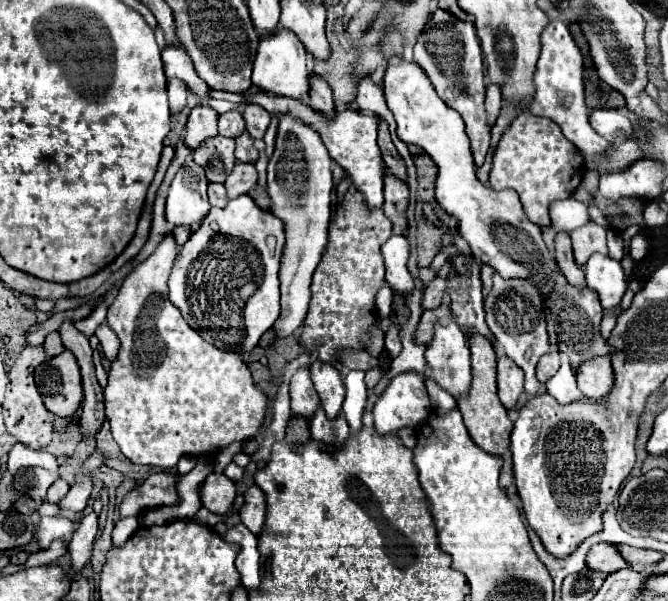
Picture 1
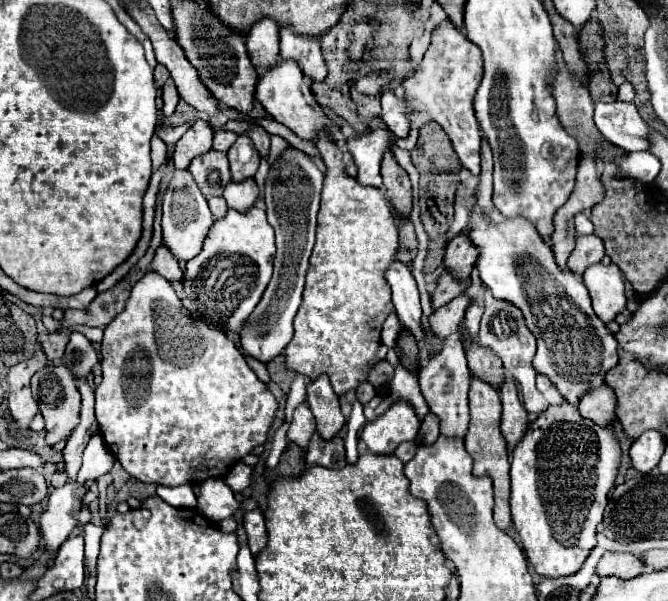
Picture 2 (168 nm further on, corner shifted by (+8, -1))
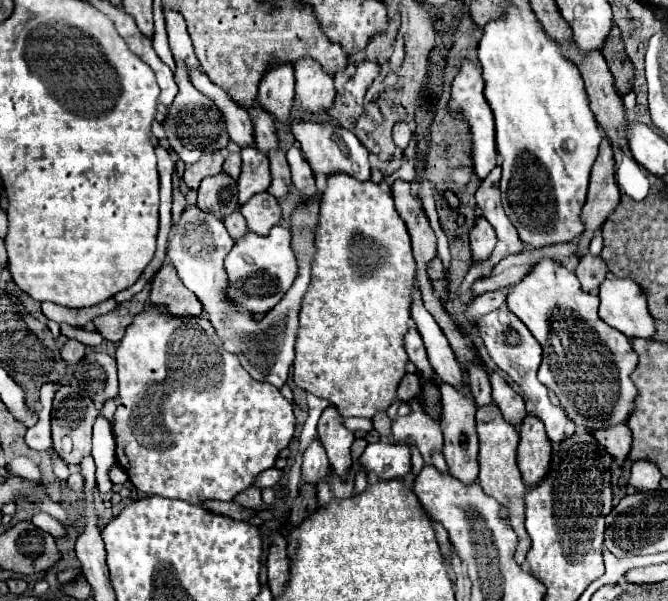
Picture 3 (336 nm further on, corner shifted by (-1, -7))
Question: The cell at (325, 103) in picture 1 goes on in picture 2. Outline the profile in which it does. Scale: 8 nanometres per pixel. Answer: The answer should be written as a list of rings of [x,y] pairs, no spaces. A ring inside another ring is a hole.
[[[320,134],[316,146],[328,172],[324,176],[316,246],[310,256],[304,298],[294,318],[294,336],[284,348],[284,356],[290,370],[312,380],[326,374],[332,388],[344,394],[366,380],[368,370],[376,362],[382,322],[392,312],[390,286],[384,280],[384,270],[396,258],[398,230],[384,194],[344,174],[342,150],[334,138]]]

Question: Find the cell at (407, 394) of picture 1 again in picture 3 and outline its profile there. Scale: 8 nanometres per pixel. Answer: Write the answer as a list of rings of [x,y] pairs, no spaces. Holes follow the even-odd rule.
[[[375,442],[365,448],[359,462],[365,470],[375,472],[379,480],[403,480],[411,470],[411,450],[407,444]]]

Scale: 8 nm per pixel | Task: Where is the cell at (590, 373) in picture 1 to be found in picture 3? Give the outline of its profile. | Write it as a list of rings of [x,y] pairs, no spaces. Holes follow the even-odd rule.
[[[619,424],[615,428],[607,428],[607,430],[597,430],[593,434],[601,448],[607,450],[607,454],[613,456],[613,460],[621,466],[631,450],[631,430],[627,428],[627,424]]]

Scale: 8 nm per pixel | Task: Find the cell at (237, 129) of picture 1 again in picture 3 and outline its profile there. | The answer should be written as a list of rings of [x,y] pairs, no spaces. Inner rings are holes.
[[[229,154],[223,164],[223,172],[227,172],[231,178],[239,178],[241,174],[241,156],[239,154]]]

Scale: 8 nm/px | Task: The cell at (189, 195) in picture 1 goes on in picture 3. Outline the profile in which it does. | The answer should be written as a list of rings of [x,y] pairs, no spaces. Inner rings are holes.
[[[313,196],[305,206],[295,210],[291,218],[291,234],[293,234],[293,250],[297,252],[299,260],[299,276],[291,290],[285,294],[285,298],[265,314],[265,318],[257,320],[249,312],[243,312],[243,308],[235,308],[227,300],[227,272],[223,266],[223,260],[227,252],[233,248],[235,240],[225,230],[223,222],[209,216],[207,212],[201,212],[197,206],[187,208],[179,220],[177,226],[173,226],[169,236],[169,258],[181,278],[181,282],[199,298],[203,304],[203,310],[207,312],[207,320],[215,328],[217,336],[223,342],[223,348],[227,352],[237,354],[241,366],[249,372],[251,378],[259,382],[269,382],[277,388],[281,388],[287,382],[289,368],[295,358],[295,334],[299,324],[299,308],[301,300],[309,286],[309,274],[311,274],[311,260],[315,254],[315,228],[319,222],[319,196]]]

